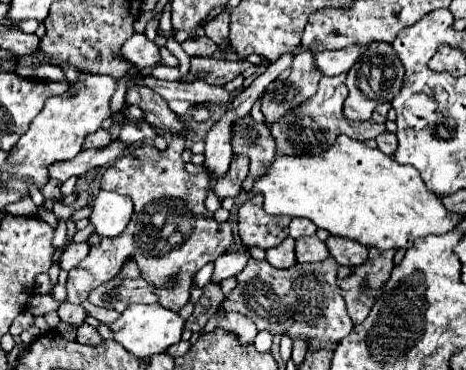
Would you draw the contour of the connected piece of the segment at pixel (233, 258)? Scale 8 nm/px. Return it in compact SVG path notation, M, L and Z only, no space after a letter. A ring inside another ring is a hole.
M230 251L230 253L220 255L220 259L214 261L214 273L212 273L212 279L210 281L212 283L220 283L220 281L224 281L228 277L238 275L246 267L248 259L250 259L250 253L248 251L246 253Z

